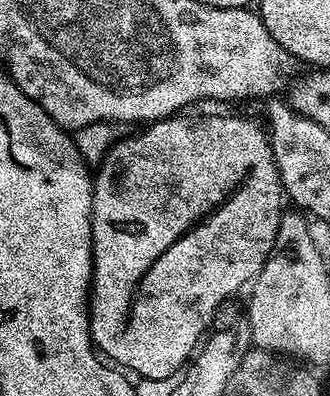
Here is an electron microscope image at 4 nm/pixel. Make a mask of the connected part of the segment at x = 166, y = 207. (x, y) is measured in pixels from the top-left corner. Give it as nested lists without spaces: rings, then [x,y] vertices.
[[[236,115],[180,118],[184,117],[157,119],[156,122],[137,130],[140,132],[129,139],[117,138],[98,165],[97,171],[100,172],[95,172],[92,184],[92,286],[88,300],[88,324],[92,342],[105,360],[140,379],[172,379],[175,371],[179,372],[191,360],[202,336],[211,328],[218,305],[233,298],[239,287],[247,288],[262,270],[275,245],[280,216],[286,207],[284,186],[276,168],[272,144],[261,124],[259,127],[258,124],[251,123],[248,119],[239,119]]]

